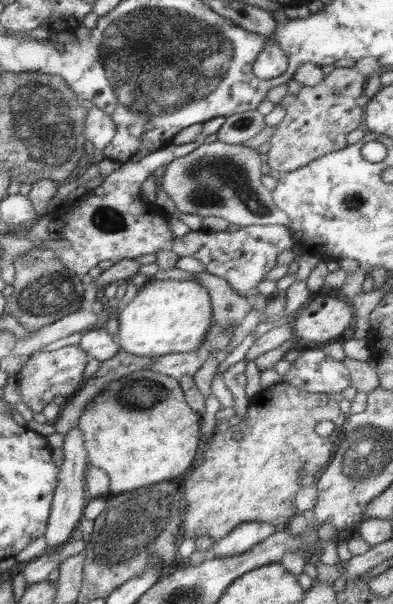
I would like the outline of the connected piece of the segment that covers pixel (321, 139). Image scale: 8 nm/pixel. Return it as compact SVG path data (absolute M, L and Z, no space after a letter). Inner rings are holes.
M336 67L329 74L324 76L321 82L313 87L302 86L296 95L287 92L275 105L283 107L285 115L283 119L273 128L274 133L269 137L269 151L267 151L267 166L279 174L297 170L333 151L346 147L346 137L349 132L362 127L364 122L364 108L357 106L355 99L363 95L363 90L368 77L357 73L352 67Z

